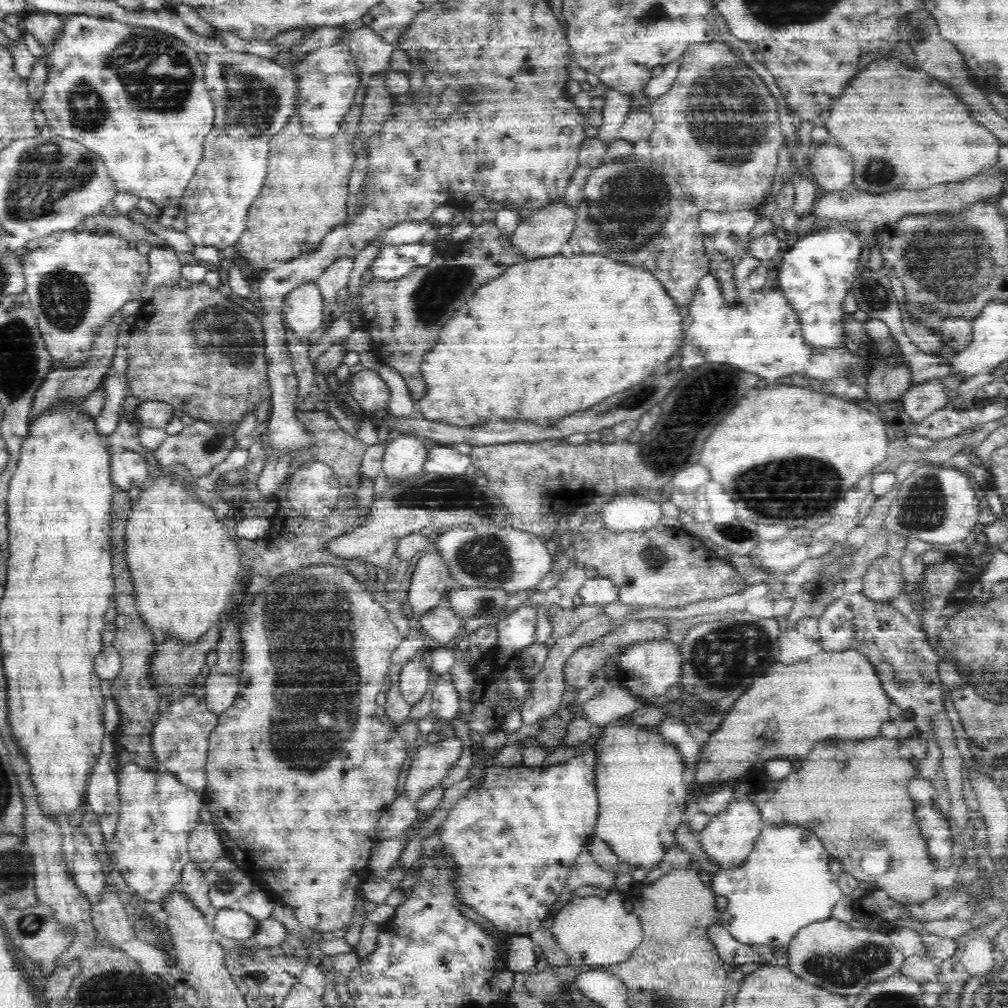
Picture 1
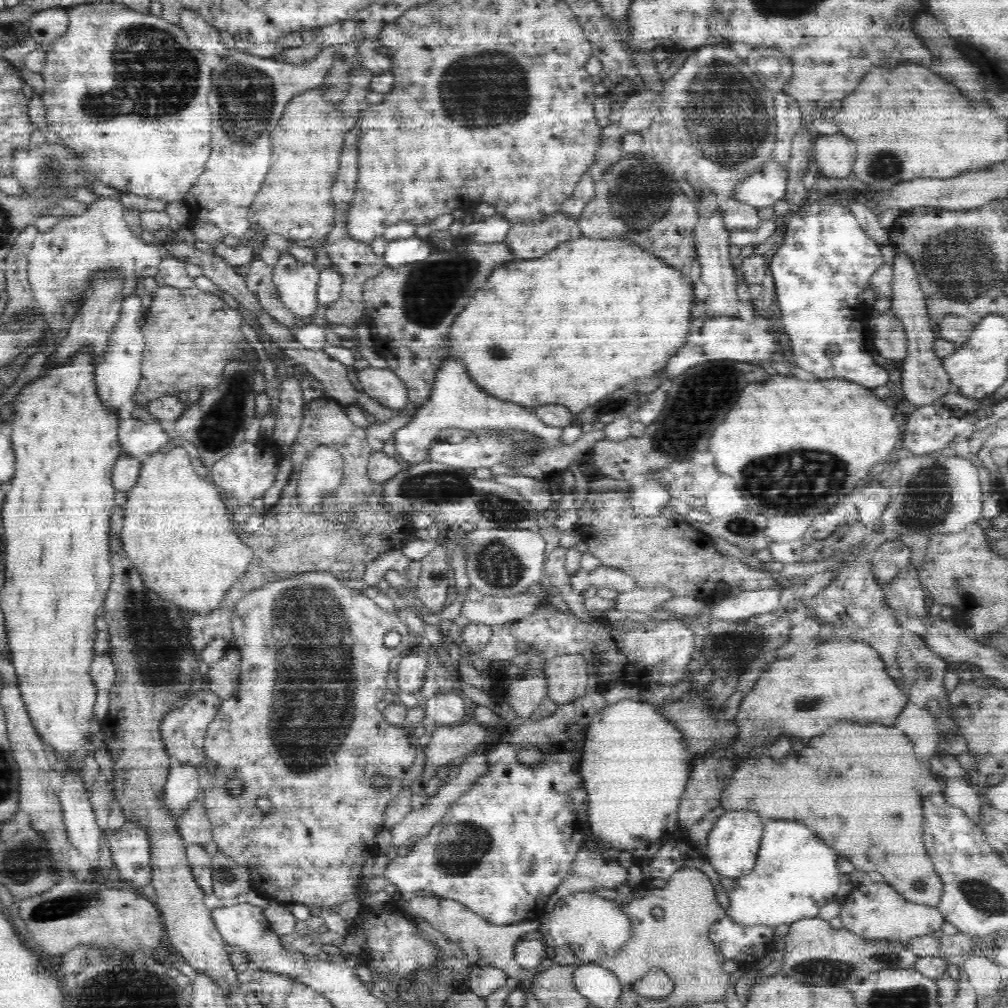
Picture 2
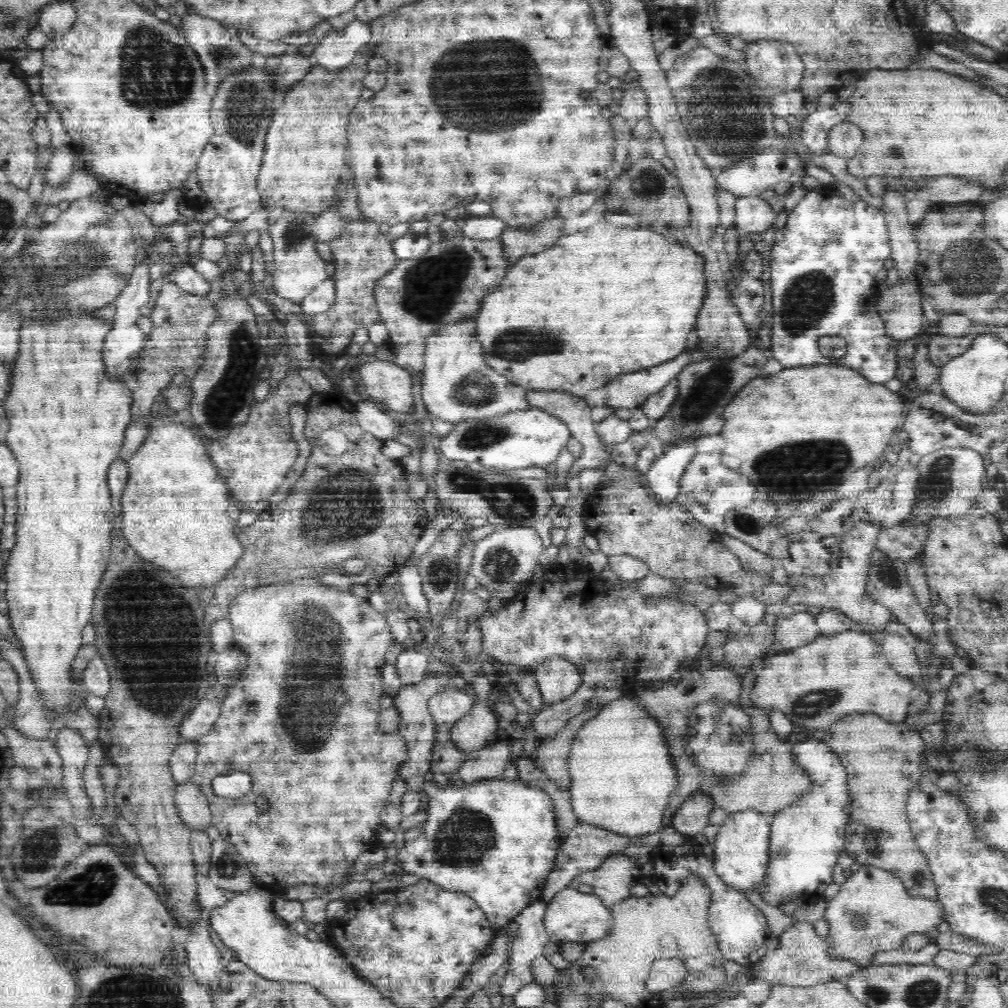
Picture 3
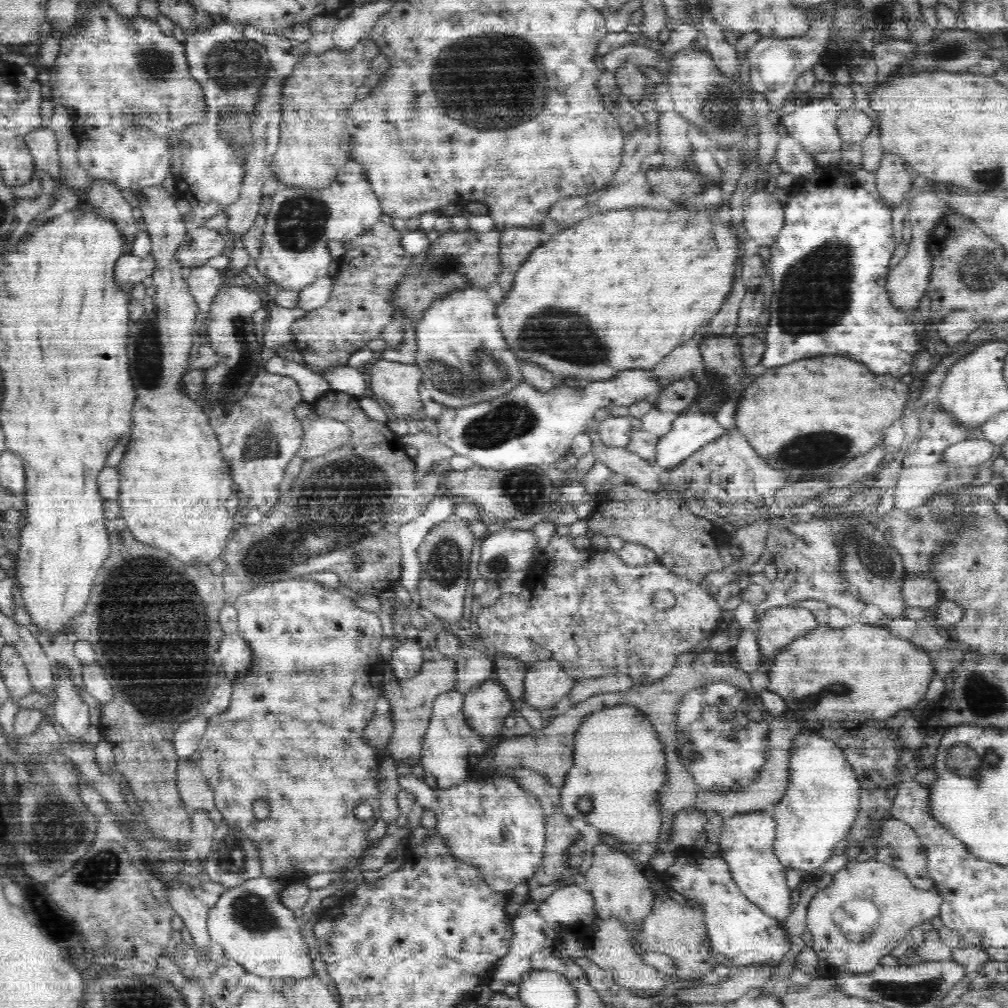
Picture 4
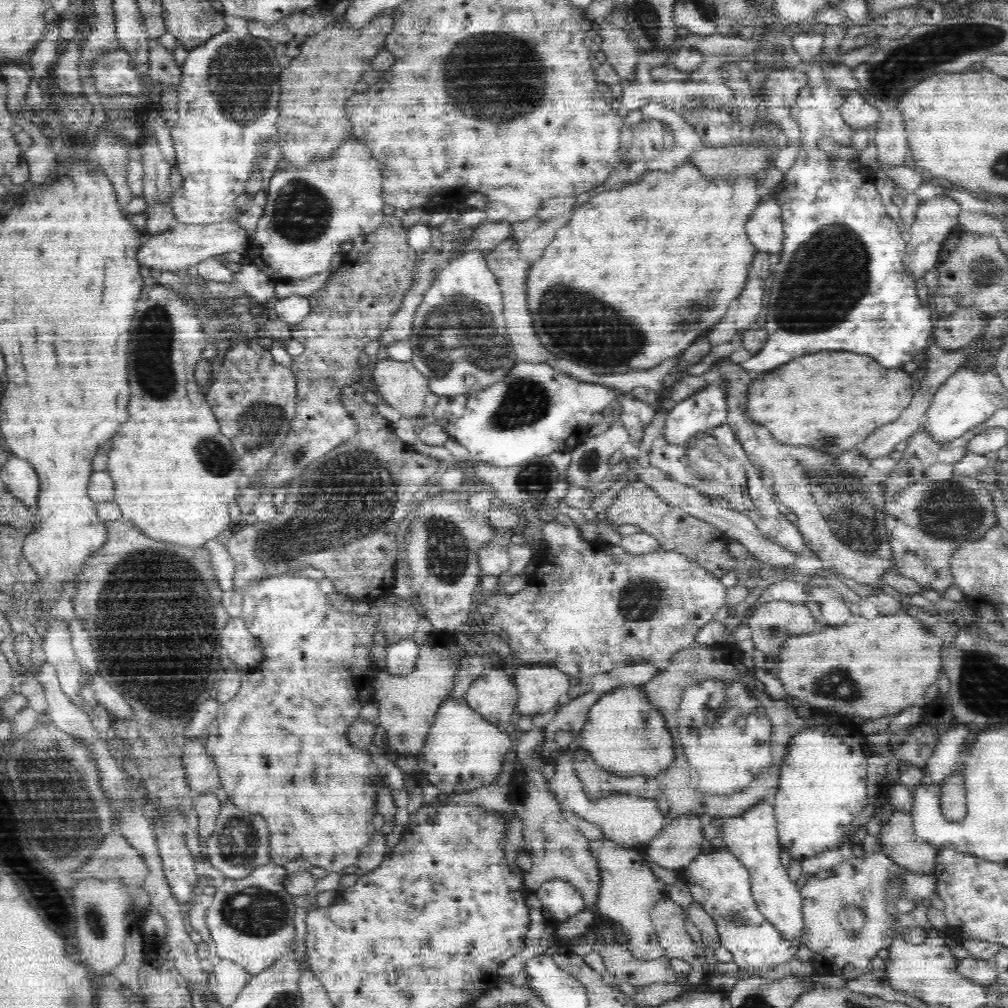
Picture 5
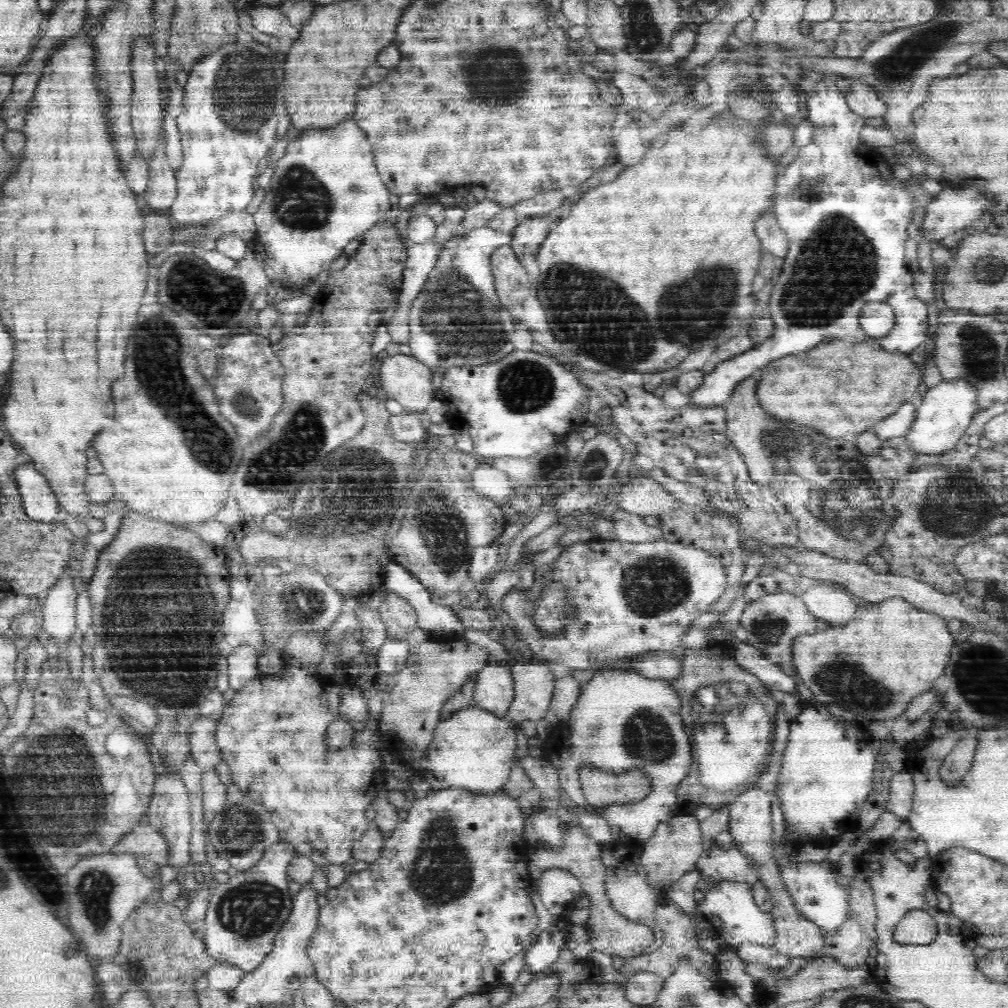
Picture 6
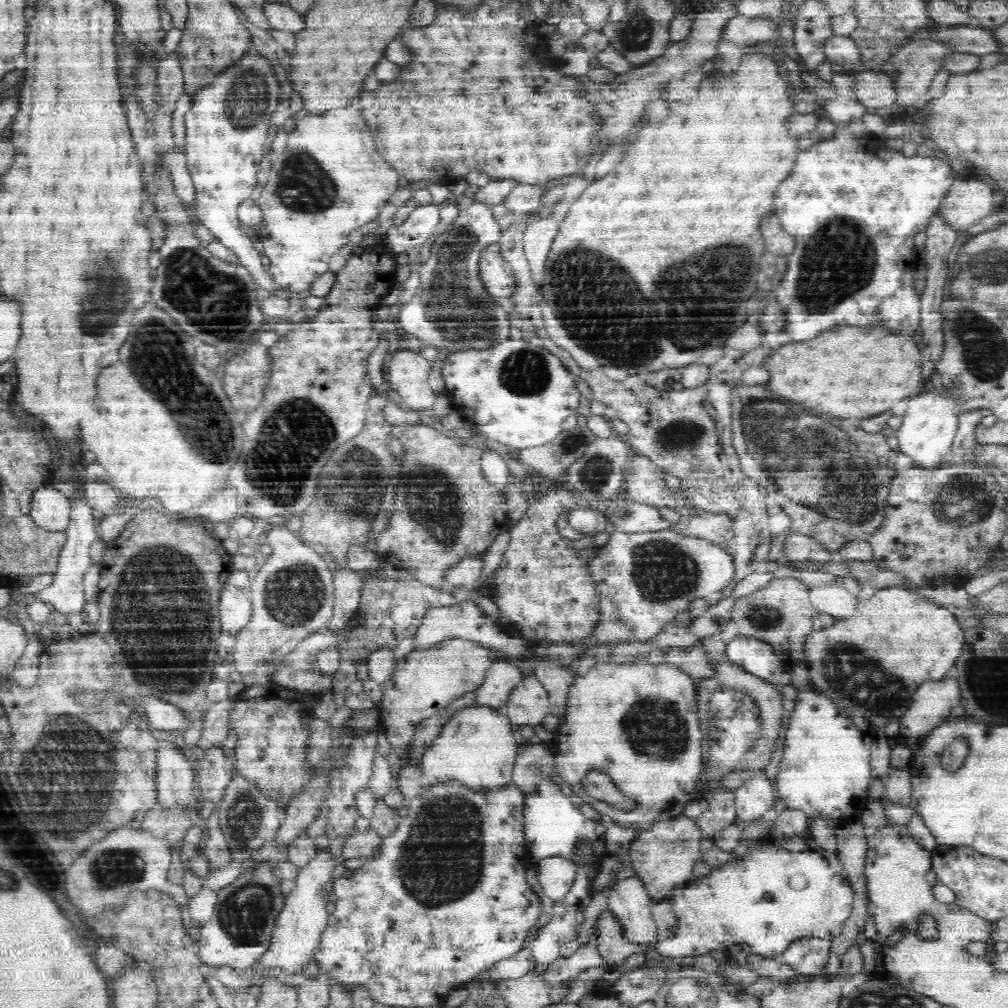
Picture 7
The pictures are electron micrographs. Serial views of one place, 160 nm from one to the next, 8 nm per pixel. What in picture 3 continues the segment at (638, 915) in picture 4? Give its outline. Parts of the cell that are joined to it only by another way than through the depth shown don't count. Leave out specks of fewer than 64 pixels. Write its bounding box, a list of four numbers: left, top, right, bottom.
[574,853,688,993]

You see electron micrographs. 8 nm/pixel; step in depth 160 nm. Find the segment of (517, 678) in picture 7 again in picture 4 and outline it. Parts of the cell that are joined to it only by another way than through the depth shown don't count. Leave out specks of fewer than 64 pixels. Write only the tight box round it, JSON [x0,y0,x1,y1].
[463,677,518,736]

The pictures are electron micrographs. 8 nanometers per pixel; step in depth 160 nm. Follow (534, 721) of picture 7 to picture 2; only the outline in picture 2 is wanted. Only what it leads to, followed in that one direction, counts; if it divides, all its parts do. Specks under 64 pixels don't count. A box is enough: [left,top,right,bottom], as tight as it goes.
[542,655,588,705]

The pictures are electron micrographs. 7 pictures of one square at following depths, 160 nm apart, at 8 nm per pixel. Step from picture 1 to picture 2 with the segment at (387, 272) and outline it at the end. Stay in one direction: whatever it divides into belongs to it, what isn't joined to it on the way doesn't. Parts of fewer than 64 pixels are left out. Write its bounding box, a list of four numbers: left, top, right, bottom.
[385,236,432,267]

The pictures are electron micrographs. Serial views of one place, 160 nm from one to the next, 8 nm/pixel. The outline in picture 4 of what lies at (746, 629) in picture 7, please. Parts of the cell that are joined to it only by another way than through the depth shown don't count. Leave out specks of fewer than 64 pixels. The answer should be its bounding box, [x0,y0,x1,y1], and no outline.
[756,606,820,656]

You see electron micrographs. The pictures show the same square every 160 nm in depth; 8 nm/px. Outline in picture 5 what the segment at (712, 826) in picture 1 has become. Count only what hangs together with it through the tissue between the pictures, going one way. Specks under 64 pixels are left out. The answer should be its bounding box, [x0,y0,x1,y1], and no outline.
[722,799,807,947]

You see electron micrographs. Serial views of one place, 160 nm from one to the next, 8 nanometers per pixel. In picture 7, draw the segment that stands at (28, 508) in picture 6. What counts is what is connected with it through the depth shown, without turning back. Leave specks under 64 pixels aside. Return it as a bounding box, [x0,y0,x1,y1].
[32,487,71,532]

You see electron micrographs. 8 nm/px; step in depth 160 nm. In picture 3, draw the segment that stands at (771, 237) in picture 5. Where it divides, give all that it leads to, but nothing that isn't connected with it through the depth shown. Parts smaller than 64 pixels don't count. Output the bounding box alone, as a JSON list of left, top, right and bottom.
[734,194,776,234]

